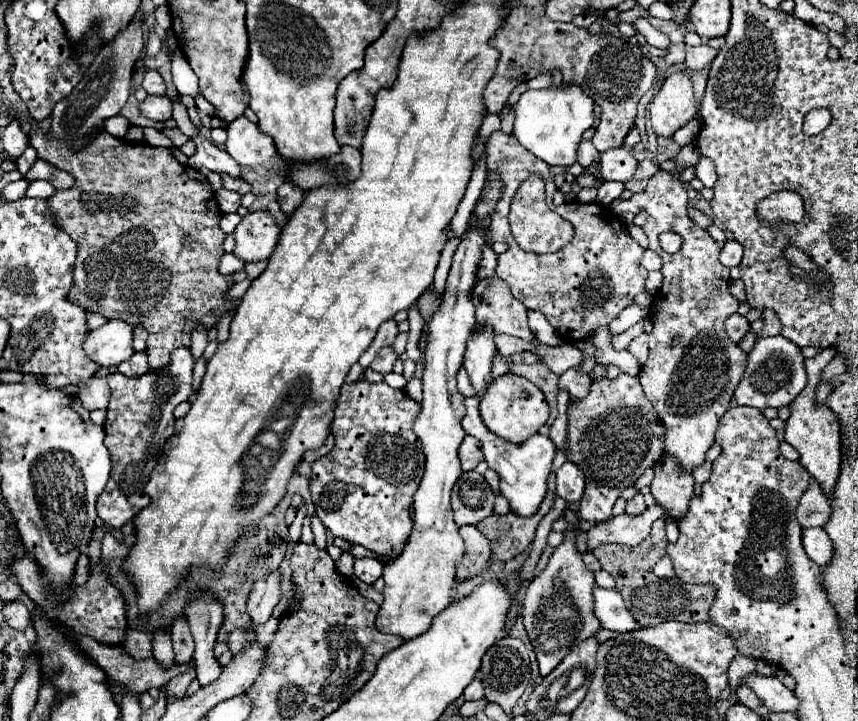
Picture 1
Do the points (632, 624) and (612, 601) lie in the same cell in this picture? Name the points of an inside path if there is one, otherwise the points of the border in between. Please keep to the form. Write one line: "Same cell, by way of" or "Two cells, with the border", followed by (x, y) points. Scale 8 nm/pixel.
Same cell, by way of (607, 614)

